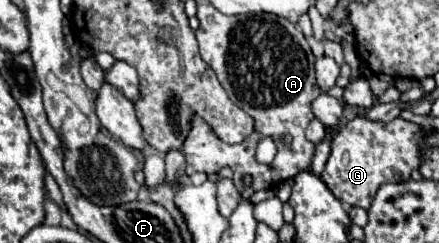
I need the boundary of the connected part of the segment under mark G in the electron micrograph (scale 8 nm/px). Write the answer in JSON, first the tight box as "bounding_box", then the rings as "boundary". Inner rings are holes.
{"bounding_box":[320,117,422,209],"boundary":[[[356,117],[336,133],[332,141],[332,153],[320,177],[336,199],[352,207],[368,209],[372,195],[382,183],[410,179],[410,173],[420,165],[418,149],[422,147],[422,139],[422,127],[400,117],[390,123],[376,123]]]}

